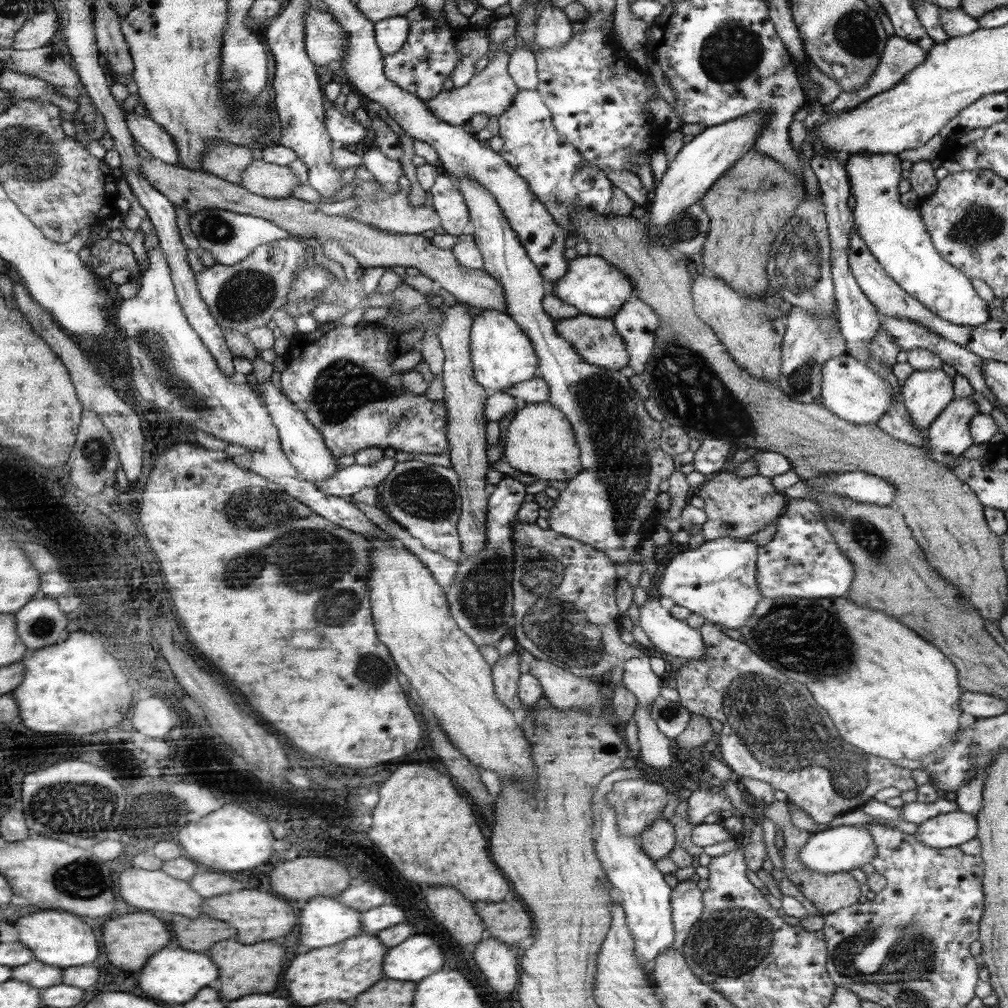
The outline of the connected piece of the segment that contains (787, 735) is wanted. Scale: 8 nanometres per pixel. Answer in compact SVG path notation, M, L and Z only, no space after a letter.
M705 622L700 630L707 646L707 654L700 660L689 660L688 665L682 665L676 671L680 704L692 714L716 718L723 724L717 755L741 779L750 777L760 780L772 789L786 793L790 815L796 822L798 815L804 811L820 827L826 827L837 816L862 809L866 802L874 799L878 791L891 786L901 792L917 788L911 769L897 766L891 760L866 754L859 748L846 744L838 734L833 720L826 716L824 708L814 702L814 696L806 690L805 684L786 676L745 641L740 642L726 635L720 625Z

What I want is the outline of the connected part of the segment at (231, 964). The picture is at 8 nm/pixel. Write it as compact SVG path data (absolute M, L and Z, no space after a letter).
M232 939L222 940L217 944L218 948L213 946L208 954L214 956L214 960L218 960L218 968L222 968L222 980L218 980L218 984L220 984L218 990L222 992L222 996L226 996L228 1000L238 1000L248 994L258 994L258 992L268 994L278 988L282 972L284 972L284 956L286 956L284 946L280 946L276 942L244 946L238 940Z

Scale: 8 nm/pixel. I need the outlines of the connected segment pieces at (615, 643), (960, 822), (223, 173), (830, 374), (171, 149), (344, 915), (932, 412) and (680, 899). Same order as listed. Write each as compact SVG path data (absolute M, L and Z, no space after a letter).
M516 519L513 522L513 541L514 552L516 553L516 559L514 559L513 568L513 639L516 644L526 649L530 654L533 654L540 660L546 660L569 670L572 674L579 677L591 677L602 676L606 671L612 670L612 666L621 666L626 660L631 658L642 656L642 653L647 655L652 652L642 646L628 646L625 642L620 640L620 632L618 632L618 616L620 616L620 610L618 610L618 604L616 604L616 584L618 584L618 576L616 576L616 568L612 564L613 560L610 560L609 556L606 556L605 552L600 549L594 548L593 545L584 544L582 541L571 539L568 536L564 536L562 533L554 532L554 529L541 528L537 523L530 521L519 521Z
M950 812L926 820L918 826L914 836L930 848L952 848L976 839L978 822L972 814Z
M215 140L203 154L202 170L238 185L242 180L243 171L254 161L253 149Z
M846 353L831 358L822 367L821 396L824 406L838 418L852 424L877 424L893 405L893 388L886 384L874 370L862 364L857 358Z
M136 112L126 114L125 120L132 138L150 152L153 158L176 165L177 144L169 132L149 116L137 116Z
M316 896L302 908L300 942L324 948L364 934L361 912L340 904L337 897Z
M915 370L904 382L901 388L902 403L911 416L911 421L916 428L926 431L930 423L937 418L938 413L955 399L953 389L953 378L948 376L944 370Z
M692 879L678 881L673 890L673 920L677 931L675 949L684 947L690 931L701 919L702 910L705 910L705 906L702 906L702 890L696 886L696 882L692 882Z

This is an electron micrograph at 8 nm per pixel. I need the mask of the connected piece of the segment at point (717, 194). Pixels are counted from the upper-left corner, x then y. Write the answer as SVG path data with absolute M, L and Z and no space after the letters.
M751 149L717 180L702 197L702 206L710 216L710 232L701 250L707 273L712 272L747 297L765 299L768 288L766 262L770 244L780 228L793 216L805 197L805 185L780 161L762 151Z

